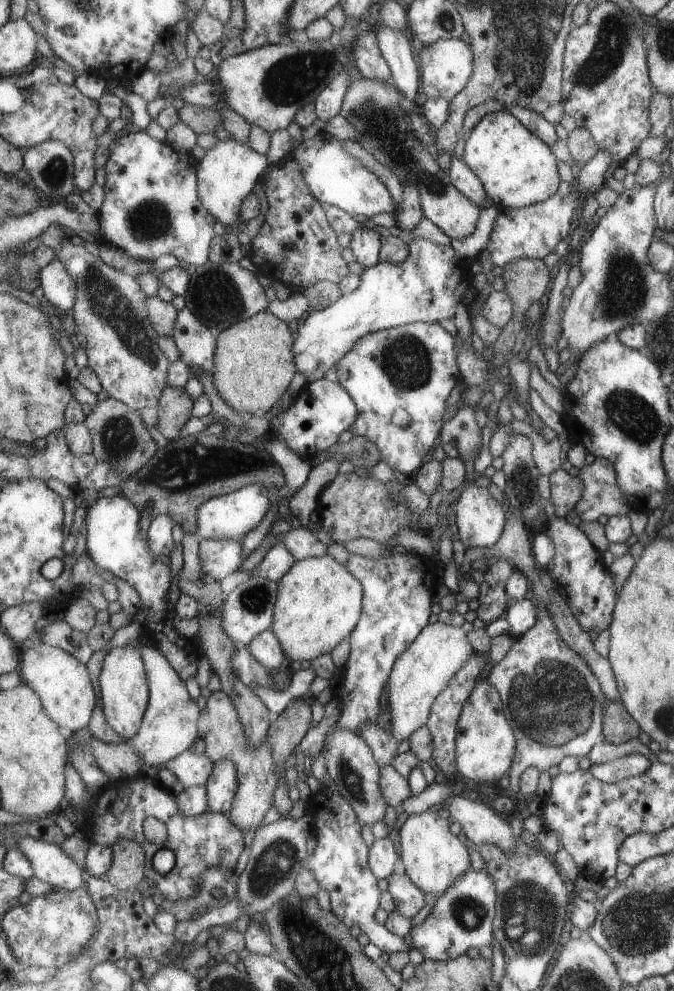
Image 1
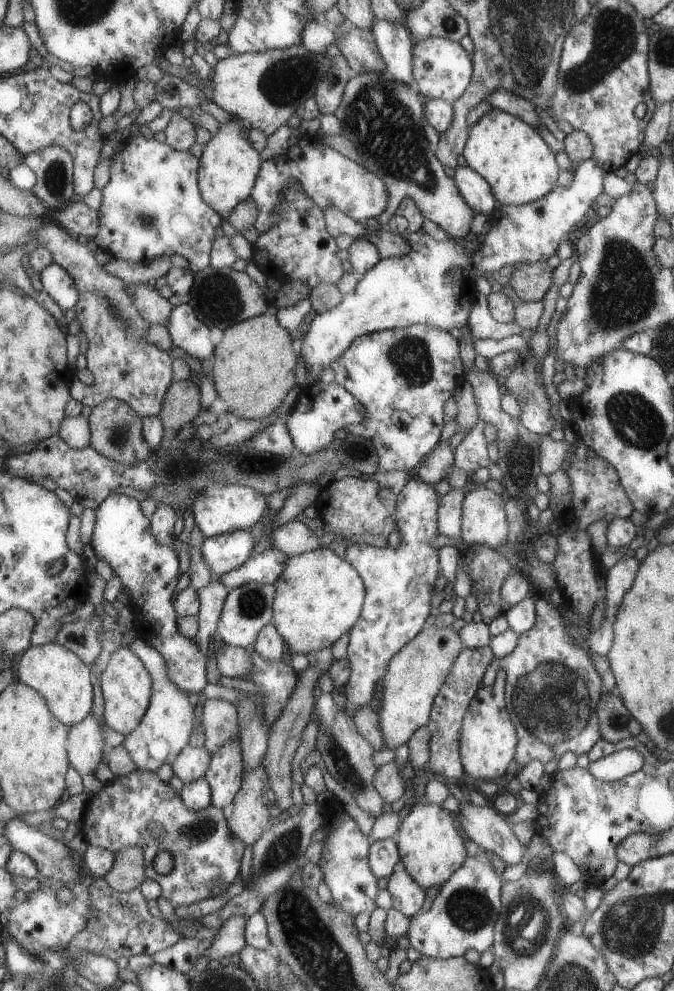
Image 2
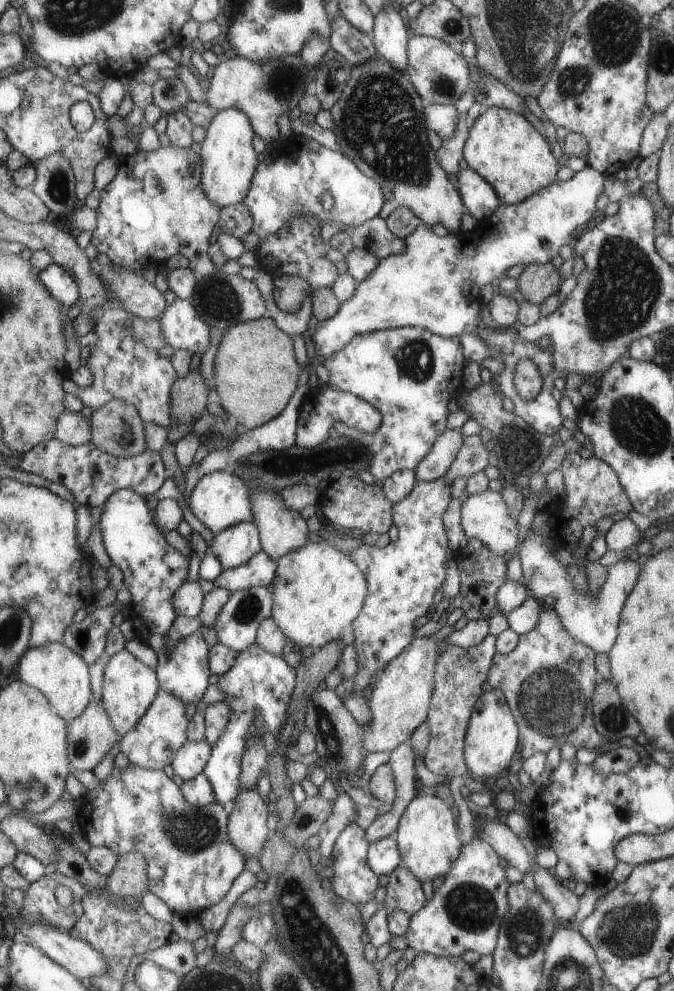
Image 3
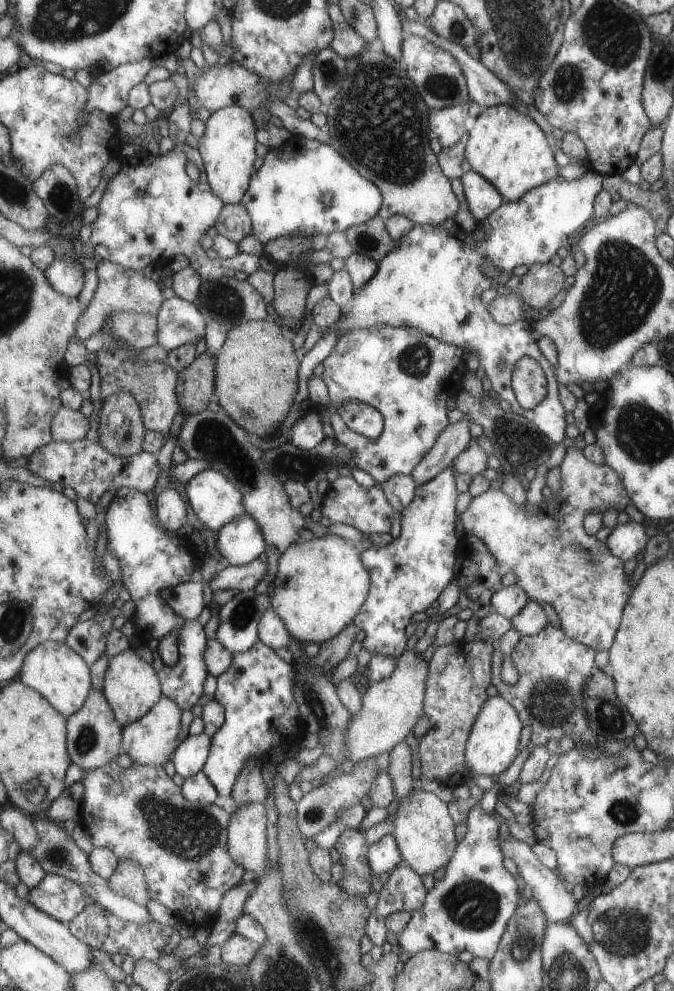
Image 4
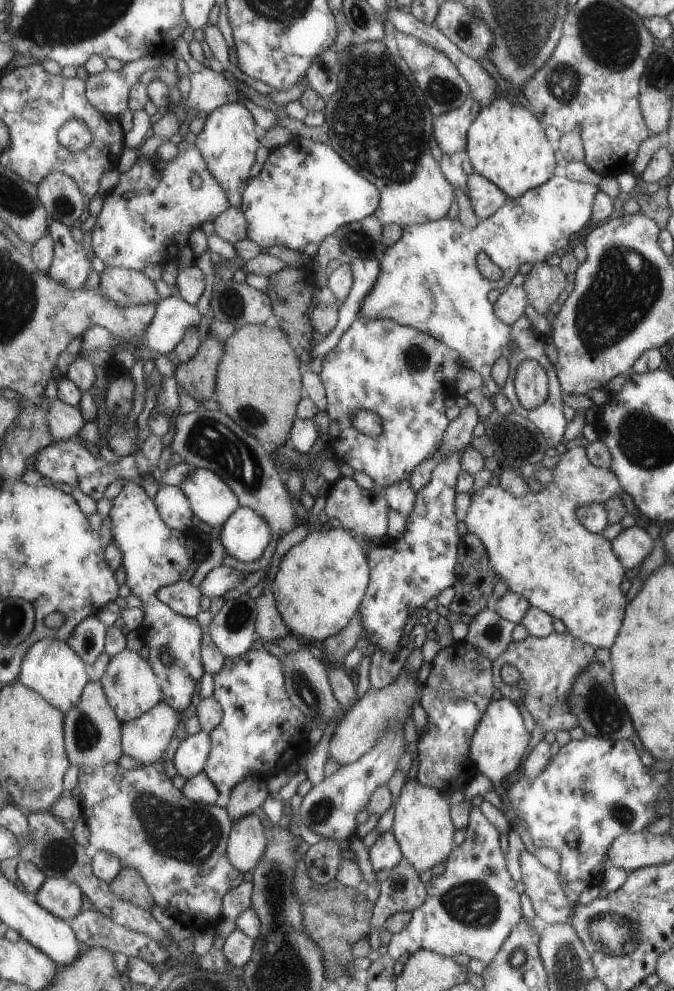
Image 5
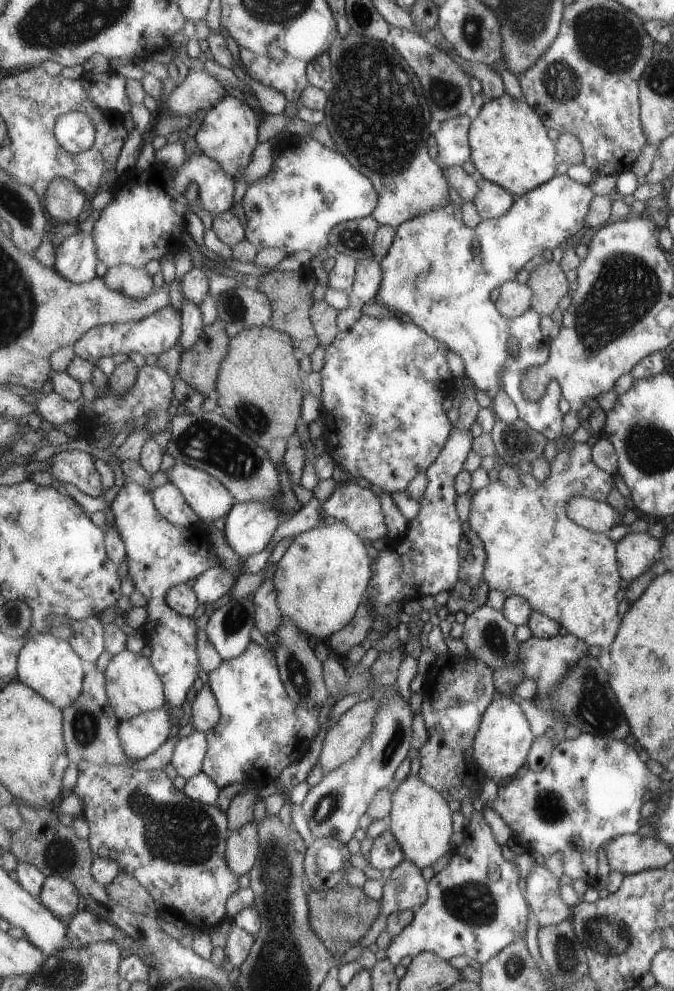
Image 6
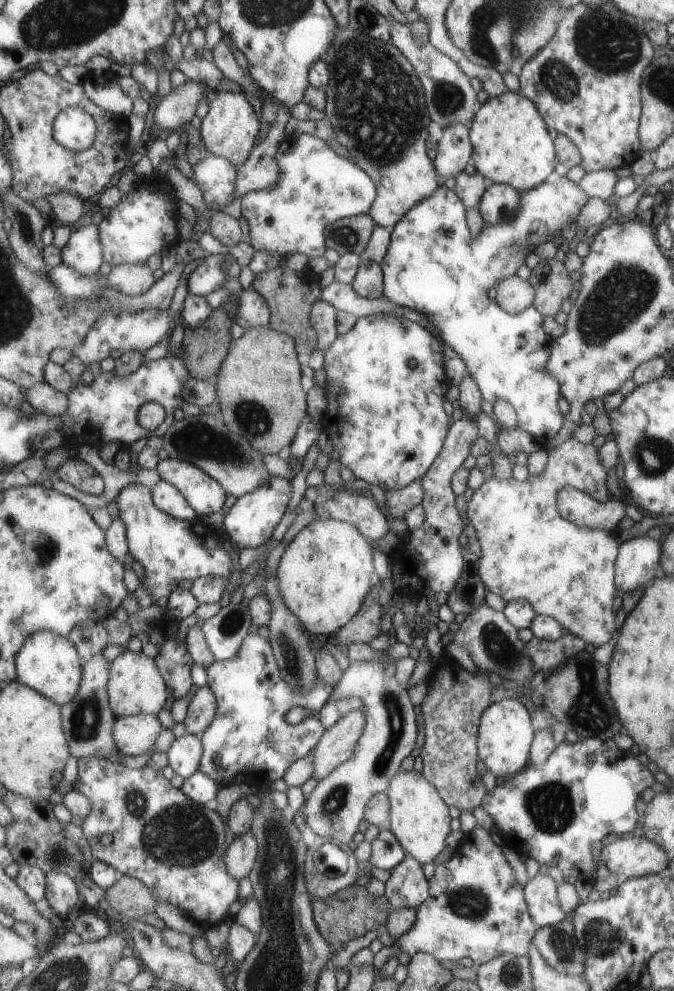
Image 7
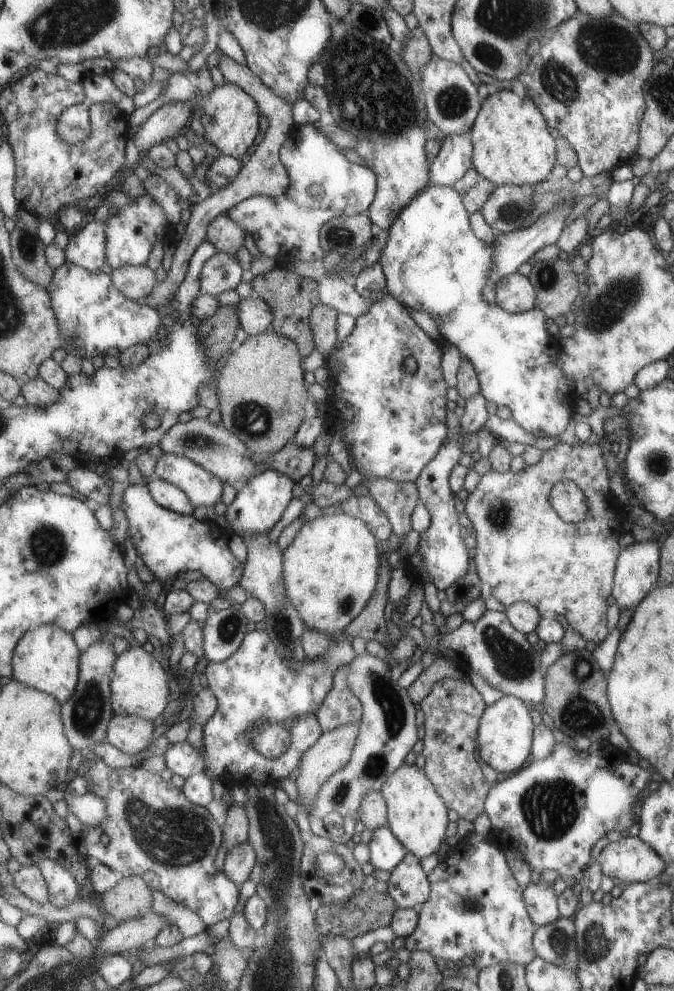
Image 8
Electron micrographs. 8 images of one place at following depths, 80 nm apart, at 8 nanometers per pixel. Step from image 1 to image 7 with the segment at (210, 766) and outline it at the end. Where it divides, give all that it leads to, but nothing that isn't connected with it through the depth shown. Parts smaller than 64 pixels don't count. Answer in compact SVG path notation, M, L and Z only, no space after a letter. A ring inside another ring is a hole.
M183 734L172 742L168 750L169 765L186 780L200 770L203 753L202 735Z

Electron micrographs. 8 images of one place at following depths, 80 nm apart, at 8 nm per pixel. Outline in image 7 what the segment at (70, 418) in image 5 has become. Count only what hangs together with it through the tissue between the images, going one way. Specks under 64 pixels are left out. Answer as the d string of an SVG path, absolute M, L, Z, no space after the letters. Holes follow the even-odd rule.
M46 380L28 388L24 395L39 413L62 415L68 409L69 397L64 392L53 388Z

